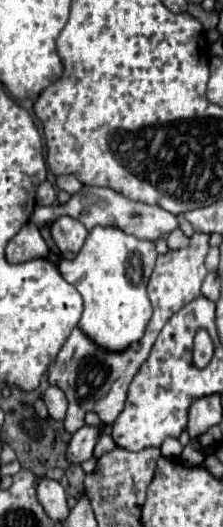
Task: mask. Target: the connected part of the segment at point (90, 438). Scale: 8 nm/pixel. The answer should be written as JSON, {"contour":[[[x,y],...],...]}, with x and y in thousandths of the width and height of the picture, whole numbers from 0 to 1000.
{"contour":[[[363,810],[309,837],[300,844],[300,875],[309,879],[336,879],[336,882],[363,882],[372,875],[408,871],[417,867],[417,848],[435,841],[435,829],[444,829],[444,814],[426,810]]]}

